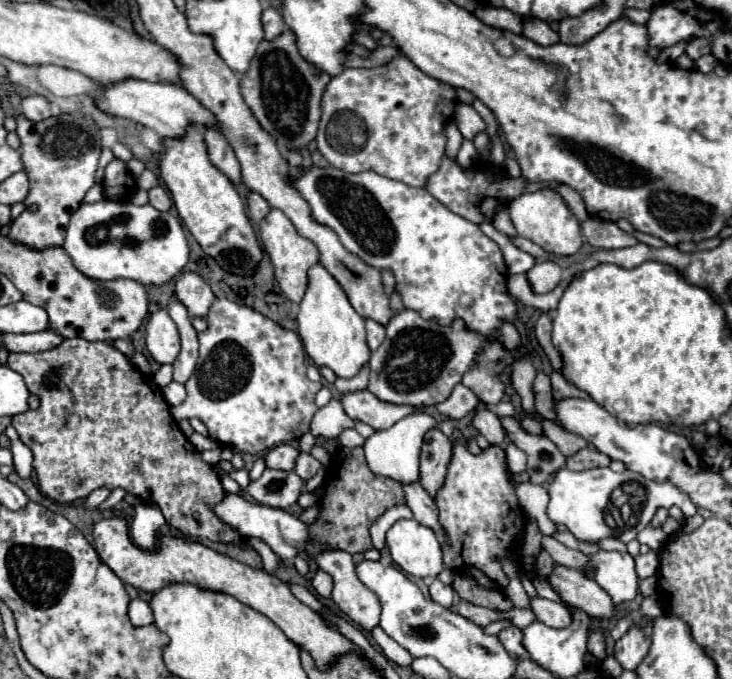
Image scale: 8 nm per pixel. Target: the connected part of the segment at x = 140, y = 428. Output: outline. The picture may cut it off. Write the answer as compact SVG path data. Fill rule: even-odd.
M64 339L56 349L48 349L48 351L40 351L40 353L10 353L8 357L8 367L12 367L12 371L20 373L24 377L24 383L28 387L28 391L36 397L40 397L40 407L36 411L24 411L20 415L14 415L12 417L12 425L14 429L18 431L18 437L20 441L30 447L32 455L34 455L34 471L36 471L36 477L38 477L38 485L40 485L40 491L50 497L52 501L56 503L72 503L76 499L84 499L88 497L88 493L92 493L94 489L100 489L100 487L108 487L110 491L122 487L126 493L130 495L136 495L138 499L142 499L144 503L150 503L150 505L158 505L158 509L162 511L166 523L174 529L178 529L186 539L210 539L210 541L220 541L220 543L232 543L232 545L240 545L242 543L242 537L236 535L236 529L234 527L228 527L228 523L224 523L216 513L214 513L214 507L216 503L224 501L224 487L220 483L220 477L218 473L214 471L212 465L208 465L202 455L194 449L194 445L186 439L186 435L178 429L178 423L172 419L170 415L170 405L166 403L166 399L162 397L162 389L152 381L148 379L144 373L140 373L138 369L134 369L134 365L118 351L114 349L112 345L108 343L102 343L102 341L86 341L86 339Z

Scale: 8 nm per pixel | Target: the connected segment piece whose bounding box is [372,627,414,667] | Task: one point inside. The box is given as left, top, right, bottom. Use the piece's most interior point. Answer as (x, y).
(392, 650)

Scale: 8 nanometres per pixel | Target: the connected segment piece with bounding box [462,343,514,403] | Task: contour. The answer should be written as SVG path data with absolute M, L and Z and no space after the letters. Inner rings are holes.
M492 343L480 353L478 363L464 375L462 383L470 387L480 401L498 403L504 395L504 383L498 379L498 373L502 373L512 361L514 355L510 351L506 351L500 343Z

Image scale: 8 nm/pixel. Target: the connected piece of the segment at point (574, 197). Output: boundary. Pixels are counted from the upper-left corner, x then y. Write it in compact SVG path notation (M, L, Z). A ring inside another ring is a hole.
M558 185L558 187L550 189L550 191L556 191L556 193L564 199L566 207L578 217L578 221L588 219L588 213L586 213L586 209L584 209L584 203L582 203L582 199L580 199L580 195L578 195L576 191L572 191L572 189L566 187L566 185Z

